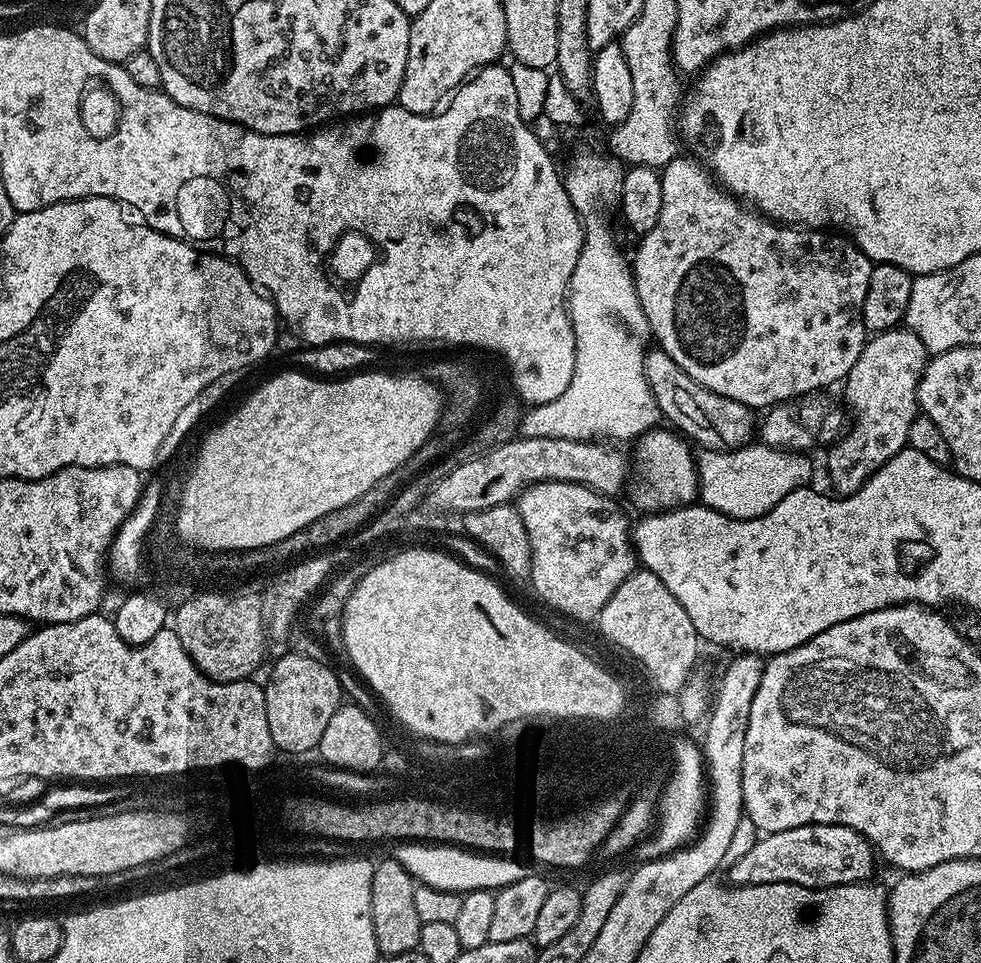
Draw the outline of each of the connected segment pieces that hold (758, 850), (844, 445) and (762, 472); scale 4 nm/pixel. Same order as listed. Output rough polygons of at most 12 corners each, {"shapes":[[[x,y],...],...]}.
{"shapes":[[[837,824],[778,830],[727,865],[729,885],[862,884],[874,849]],[[877,332],[842,384],[850,427],[831,445],[837,497],[908,447],[928,348]],[[759,442],[696,456],[699,503],[735,520],[813,483],[802,452]]]}

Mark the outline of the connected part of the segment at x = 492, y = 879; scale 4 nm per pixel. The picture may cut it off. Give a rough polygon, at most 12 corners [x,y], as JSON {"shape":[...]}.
{"shape":[[404,842],[392,854],[417,883],[494,892],[531,876],[512,856]]}

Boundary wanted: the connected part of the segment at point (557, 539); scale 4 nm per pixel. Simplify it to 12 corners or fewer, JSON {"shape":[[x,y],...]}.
{"shape":[[538,482],[514,506],[532,588],[595,621],[637,571],[611,496]]}

